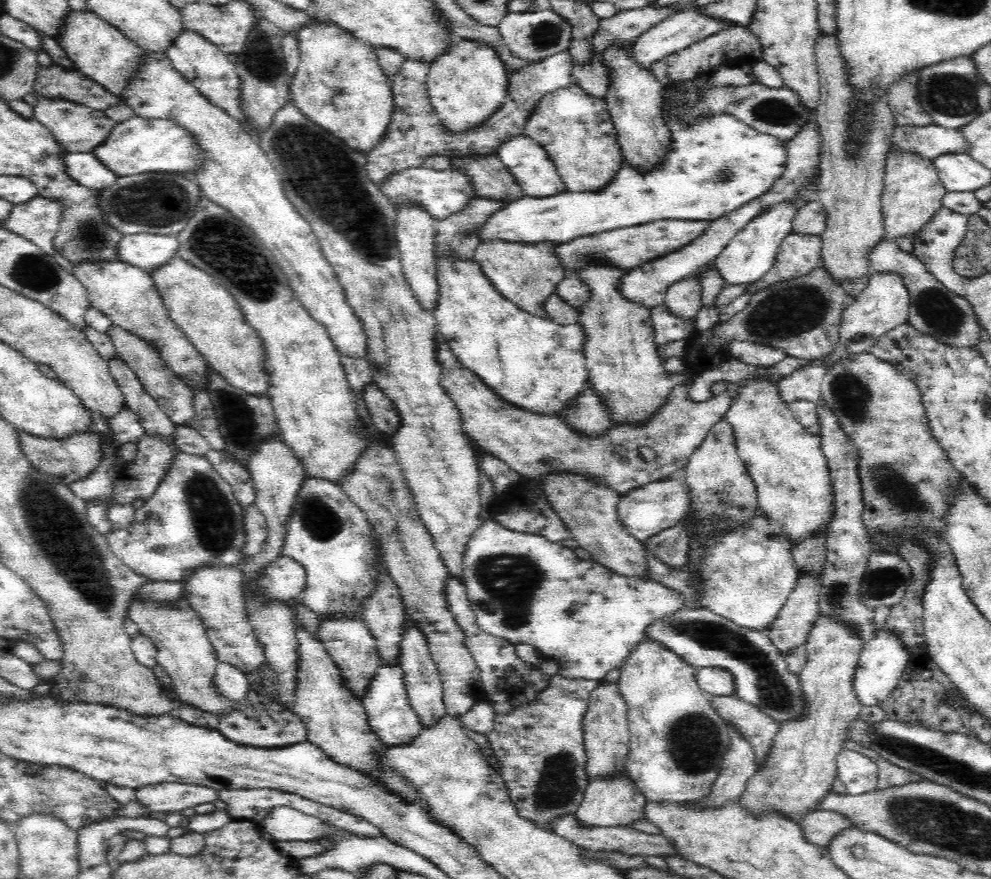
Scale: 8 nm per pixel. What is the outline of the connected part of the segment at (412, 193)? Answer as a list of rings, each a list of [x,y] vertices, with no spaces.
[[[452,166],[446,170],[433,170],[419,167],[410,171],[405,171],[400,175],[395,175],[384,186],[380,186],[392,201],[398,202],[420,202],[425,208],[440,220],[446,220],[452,215],[466,211],[470,204],[478,199],[475,179],[467,172],[467,168],[455,168]]]

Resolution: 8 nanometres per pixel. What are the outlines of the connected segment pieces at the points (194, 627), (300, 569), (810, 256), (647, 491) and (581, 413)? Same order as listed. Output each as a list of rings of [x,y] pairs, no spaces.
[[[184,600],[170,609],[160,609],[153,604],[138,604],[132,601],[128,618],[137,622],[142,634],[150,636],[156,642],[159,649],[159,665],[165,669],[172,690],[184,704],[200,712],[218,716],[218,720],[228,718],[238,710],[238,701],[225,696],[217,688],[216,668],[220,660],[200,614],[188,601]]]
[[[282,556],[274,564],[270,564],[264,572],[264,589],[278,599],[290,600],[300,596],[306,588],[306,567],[300,561],[291,556]]]
[[[799,234],[786,236],[778,252],[774,268],[761,280],[746,286],[745,295],[754,296],[780,282],[806,279],[813,274],[814,270],[823,267],[822,245],[822,239],[818,236],[800,236]]]
[[[665,478],[656,482],[650,482],[628,496],[620,497],[620,519],[624,521],[626,529],[638,539],[645,541],[660,531],[676,526],[687,520],[691,511],[692,495],[690,485],[684,480]]]
[[[593,389],[588,390],[588,392],[584,392],[584,396],[578,400],[579,406],[577,407],[576,411],[570,411],[571,414],[568,418],[566,418],[566,423],[570,423],[572,427],[576,427],[576,429],[580,429],[580,431],[586,431],[586,432],[592,432],[592,431],[603,431],[605,428],[608,428],[611,424],[616,426],[616,424],[613,424],[613,422],[610,422],[610,419],[607,418],[608,415],[606,415],[606,411],[604,411],[604,407],[602,407],[602,404],[599,403],[599,400],[597,399],[597,396],[595,396],[595,392]]]

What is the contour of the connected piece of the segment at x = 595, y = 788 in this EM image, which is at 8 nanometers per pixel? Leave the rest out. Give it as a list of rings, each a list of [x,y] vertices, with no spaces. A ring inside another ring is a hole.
[[[616,778],[612,782],[594,780],[594,782],[589,782],[584,800],[573,817],[579,824],[579,828],[587,828],[587,830],[618,826],[632,828],[632,826],[636,826],[636,822],[646,820],[646,804],[645,797],[631,786],[631,781],[628,778]]]

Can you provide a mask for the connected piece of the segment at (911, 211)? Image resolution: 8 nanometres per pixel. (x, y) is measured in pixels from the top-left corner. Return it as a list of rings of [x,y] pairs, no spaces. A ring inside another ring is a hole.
[[[892,145],[884,163],[881,200],[886,238],[892,241],[896,236],[906,234],[914,237],[917,230],[943,205],[946,194],[934,159],[923,156],[918,151],[905,151],[899,146]]]

